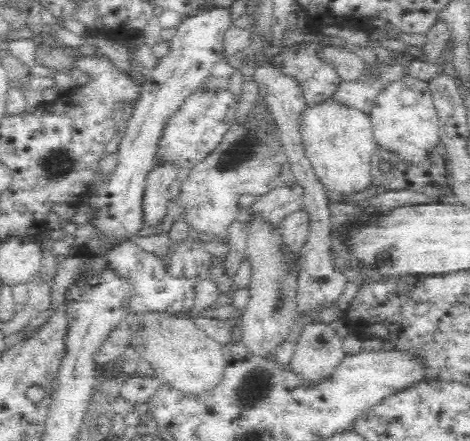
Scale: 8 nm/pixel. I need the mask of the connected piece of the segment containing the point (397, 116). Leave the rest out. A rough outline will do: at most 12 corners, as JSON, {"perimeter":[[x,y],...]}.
{"perimeter":[[405,74],[380,89],[377,146],[422,161],[440,148],[429,82]]}

